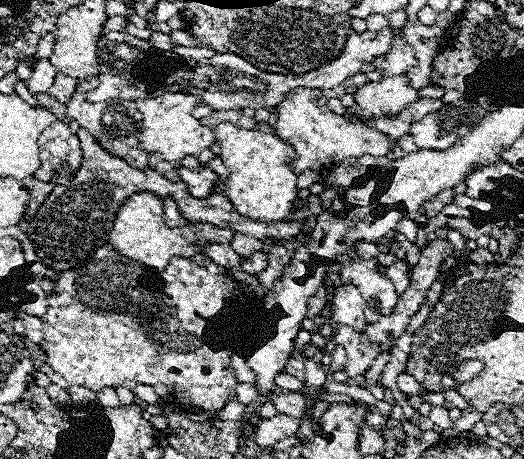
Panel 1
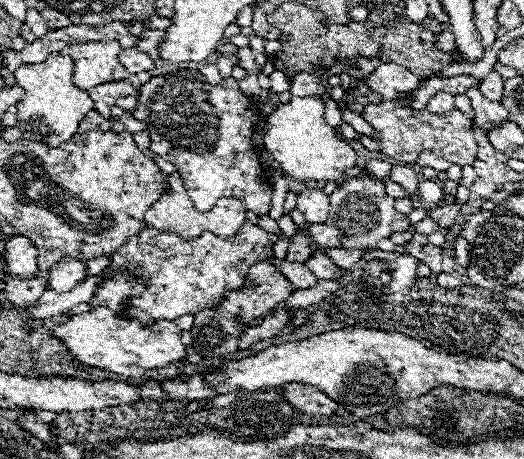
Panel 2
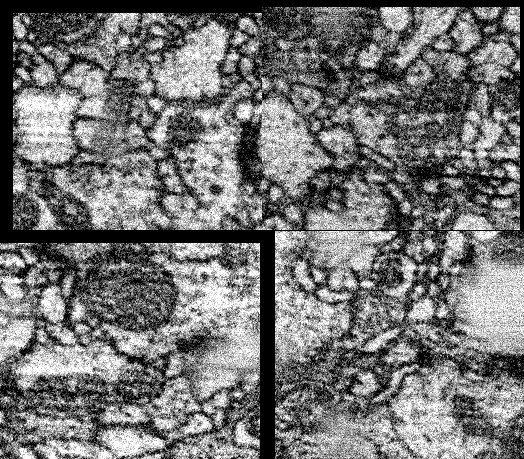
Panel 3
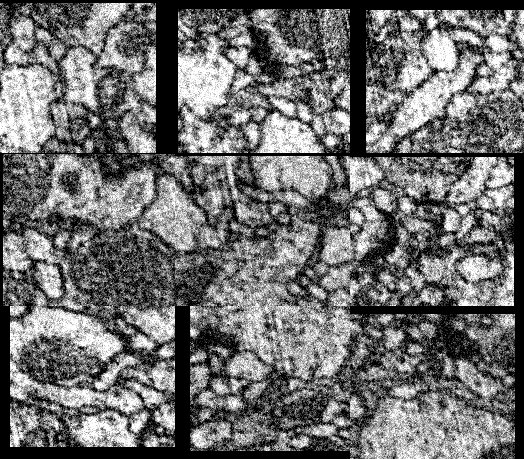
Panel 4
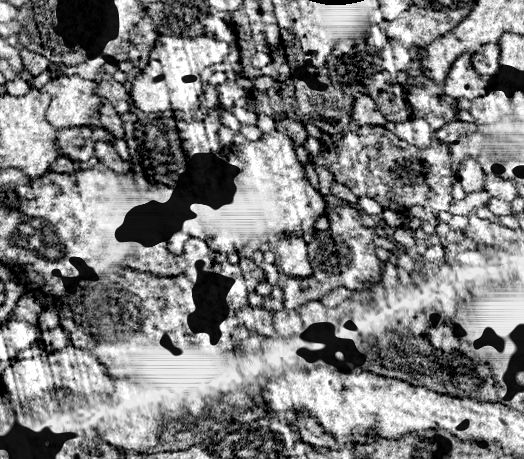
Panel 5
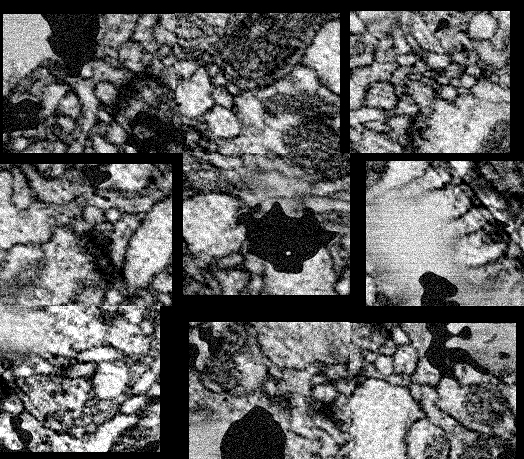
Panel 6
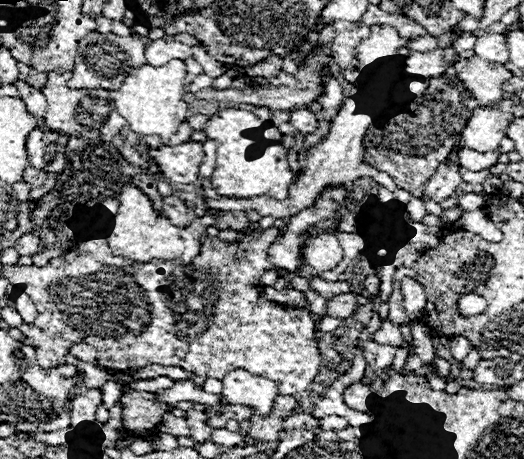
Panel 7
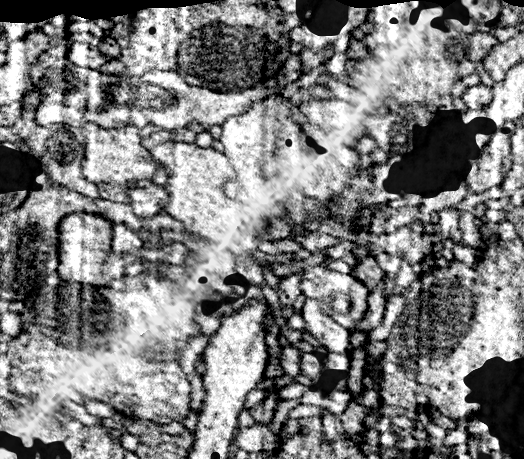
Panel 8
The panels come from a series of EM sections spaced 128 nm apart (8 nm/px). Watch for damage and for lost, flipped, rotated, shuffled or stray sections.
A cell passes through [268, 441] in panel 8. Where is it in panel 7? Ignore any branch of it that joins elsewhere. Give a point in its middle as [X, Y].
[240, 388]

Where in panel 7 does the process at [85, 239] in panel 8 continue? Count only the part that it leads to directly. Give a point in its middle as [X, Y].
[136, 232]

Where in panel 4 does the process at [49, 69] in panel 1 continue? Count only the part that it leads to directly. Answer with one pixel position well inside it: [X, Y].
[23, 27]

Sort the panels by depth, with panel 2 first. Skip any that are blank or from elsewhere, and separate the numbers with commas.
2, 5, 3, 4, 7, 6, 1, 8

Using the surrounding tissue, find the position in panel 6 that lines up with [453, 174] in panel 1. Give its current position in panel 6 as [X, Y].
[492, 288]

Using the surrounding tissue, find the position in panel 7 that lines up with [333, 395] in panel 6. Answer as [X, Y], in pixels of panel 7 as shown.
[113, 410]

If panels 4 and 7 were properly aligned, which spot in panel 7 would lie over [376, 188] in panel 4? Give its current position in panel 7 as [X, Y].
[358, 181]

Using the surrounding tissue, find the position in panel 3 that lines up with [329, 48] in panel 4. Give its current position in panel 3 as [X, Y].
[294, 30]

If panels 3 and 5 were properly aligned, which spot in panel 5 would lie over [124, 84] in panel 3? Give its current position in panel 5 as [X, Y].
[99, 102]

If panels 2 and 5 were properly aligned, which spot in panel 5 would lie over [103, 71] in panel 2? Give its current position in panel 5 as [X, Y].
[84, 107]

